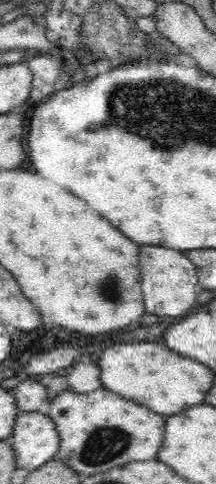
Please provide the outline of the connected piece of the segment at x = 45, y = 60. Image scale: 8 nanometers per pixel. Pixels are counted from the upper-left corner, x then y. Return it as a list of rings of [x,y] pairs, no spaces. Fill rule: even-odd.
[[[39,55],[34,58],[29,57],[26,64],[33,73],[30,101],[46,100],[52,95],[58,77],[63,75],[60,58],[52,55]]]

